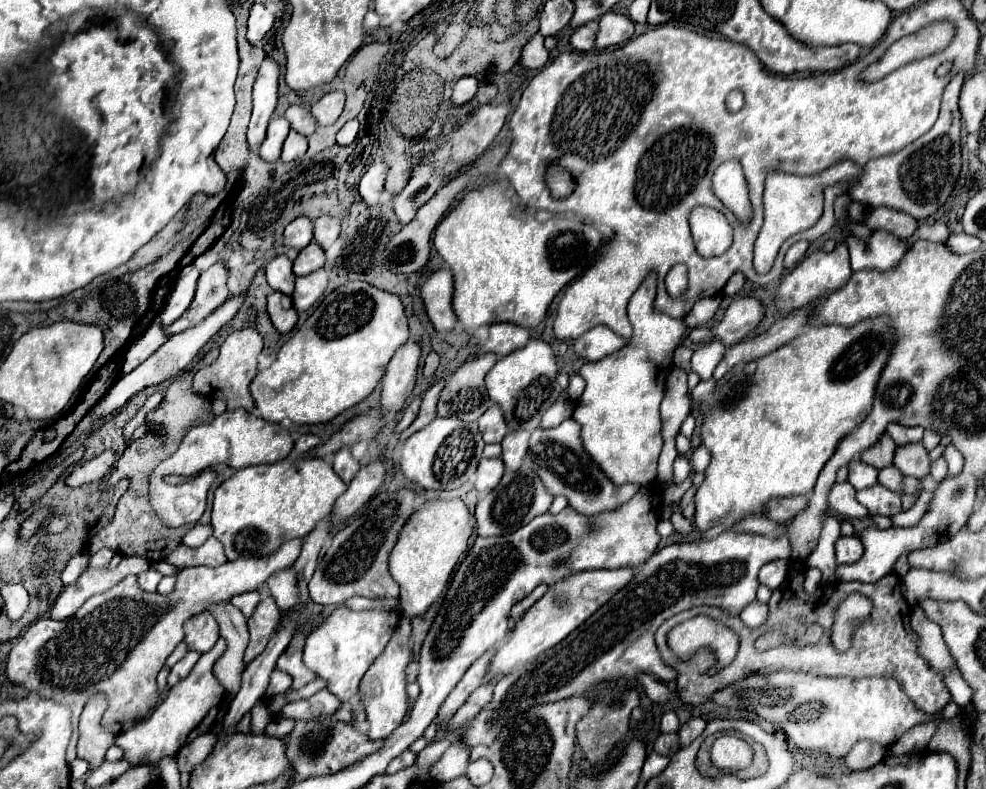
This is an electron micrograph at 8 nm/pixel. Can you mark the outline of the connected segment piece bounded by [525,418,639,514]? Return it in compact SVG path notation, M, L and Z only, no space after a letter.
M567 418L557 428L537 428L529 440L525 464L539 474L541 482L553 496L565 496L569 500L569 506L581 514L599 514L605 510L615 510L639 490L637 484L623 484L617 488L603 474L603 470L599 470L593 458L585 452L581 442L581 426L573 418Z

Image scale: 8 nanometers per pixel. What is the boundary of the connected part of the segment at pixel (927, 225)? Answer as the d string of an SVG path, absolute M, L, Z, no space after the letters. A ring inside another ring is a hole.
M923 222L915 234L907 240L907 244L911 246L915 240L933 240L933 242L945 242L949 238L949 228L943 222Z

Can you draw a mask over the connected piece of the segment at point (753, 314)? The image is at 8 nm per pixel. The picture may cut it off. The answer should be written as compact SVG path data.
M735 298L725 310L723 320L713 328L695 328L687 334L691 342L707 342L713 338L723 340L727 346L741 342L763 320L763 306L755 298Z

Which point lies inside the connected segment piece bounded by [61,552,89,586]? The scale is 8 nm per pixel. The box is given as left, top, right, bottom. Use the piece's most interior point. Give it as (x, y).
(77, 565)

